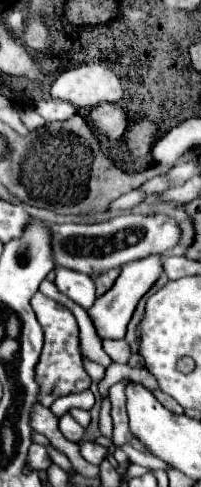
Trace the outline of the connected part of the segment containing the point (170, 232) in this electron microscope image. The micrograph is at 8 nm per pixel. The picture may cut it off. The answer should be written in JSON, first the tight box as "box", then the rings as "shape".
{"box":[53,213,181,273],"shape":[[[125,213],[101,223],[65,223],[53,225],[53,259],[55,265],[69,267],[81,273],[103,273],[113,267],[121,267],[129,261],[143,259],[147,255],[171,251],[181,237],[179,223],[165,213]]]}

